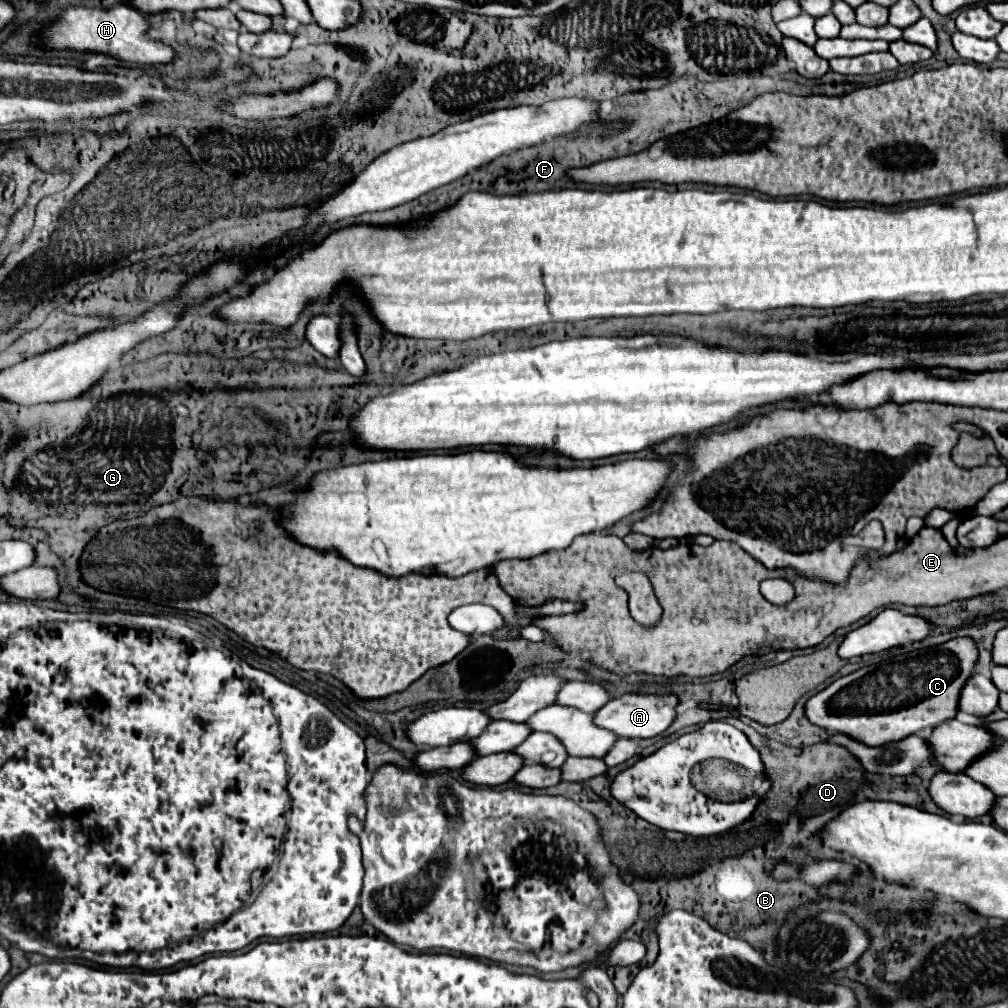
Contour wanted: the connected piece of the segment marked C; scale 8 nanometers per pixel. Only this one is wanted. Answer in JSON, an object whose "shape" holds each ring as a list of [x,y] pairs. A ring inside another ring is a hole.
{"shape":[[[956,638],[936,648],[918,650],[910,658],[906,654],[878,666],[864,666],[814,694],[806,702],[806,718],[824,730],[842,732],[866,746],[902,740],[956,716],[960,690],[972,676],[976,660],[978,650],[974,642],[970,638]],[[904,662],[914,664],[908,668]]]}

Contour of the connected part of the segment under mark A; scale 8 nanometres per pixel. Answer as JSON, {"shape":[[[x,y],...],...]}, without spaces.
{"shape":[[[624,694],[610,700],[594,714],[594,724],[606,728],[618,738],[654,738],[662,734],[676,718],[676,696],[644,696],[644,694]]]}

